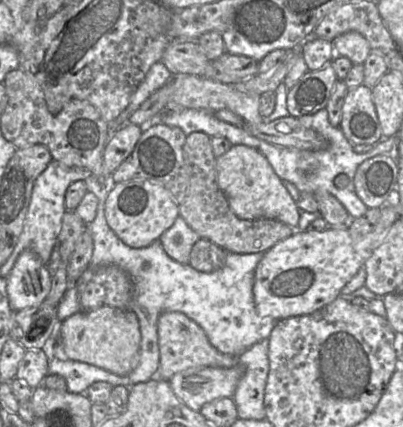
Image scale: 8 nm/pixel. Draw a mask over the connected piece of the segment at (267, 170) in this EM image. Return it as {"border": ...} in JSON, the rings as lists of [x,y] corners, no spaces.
{"border":[[[232,145],[223,155],[216,158],[216,174],[219,188],[226,196],[233,213],[241,219],[272,218],[296,227],[300,218],[297,203],[275,173],[267,158],[257,149],[246,145]]]}

